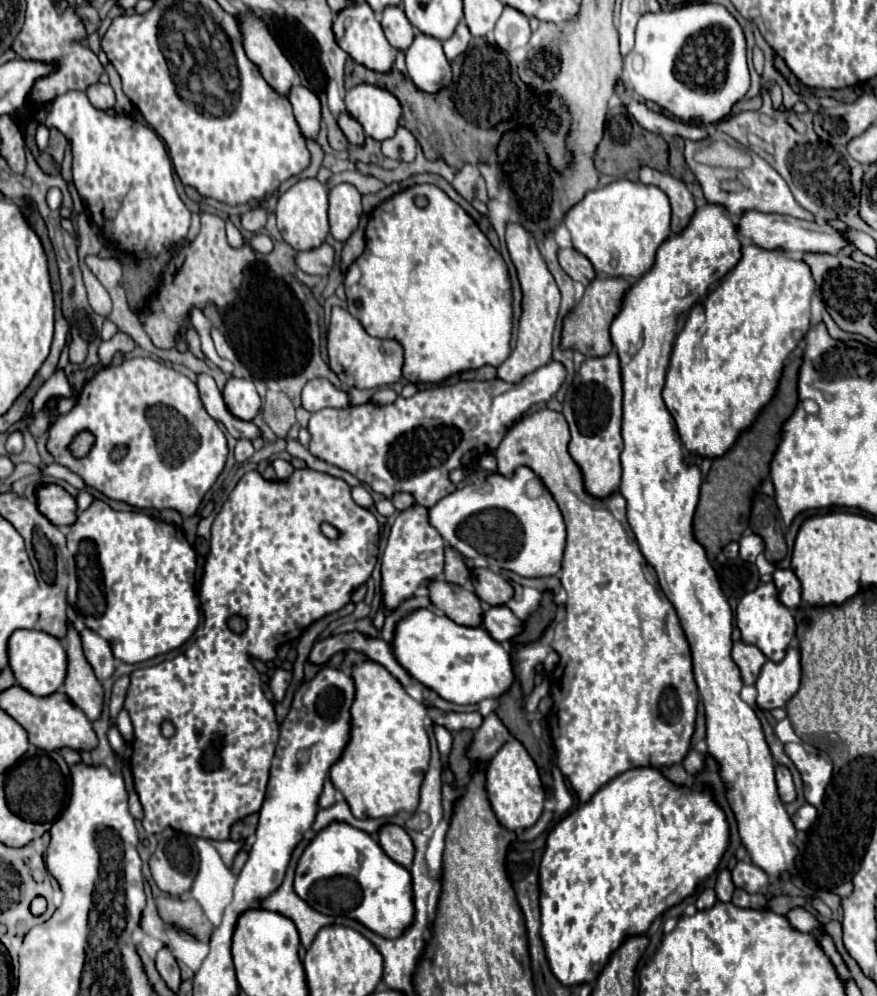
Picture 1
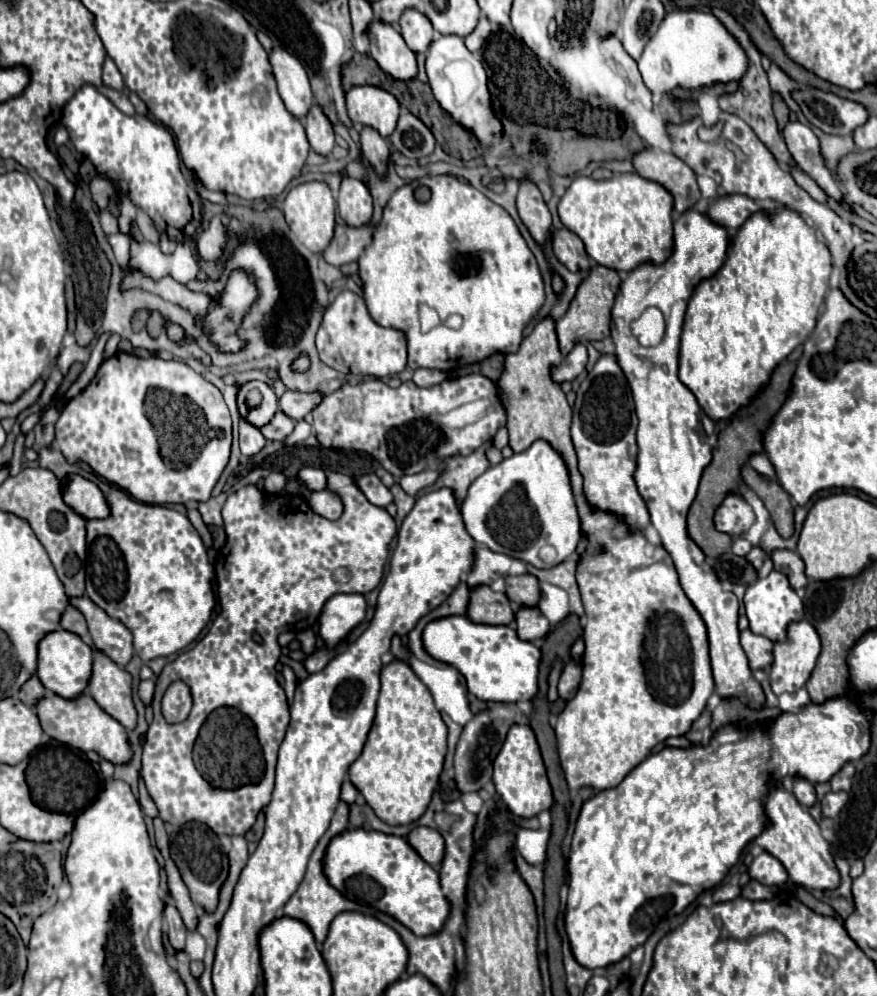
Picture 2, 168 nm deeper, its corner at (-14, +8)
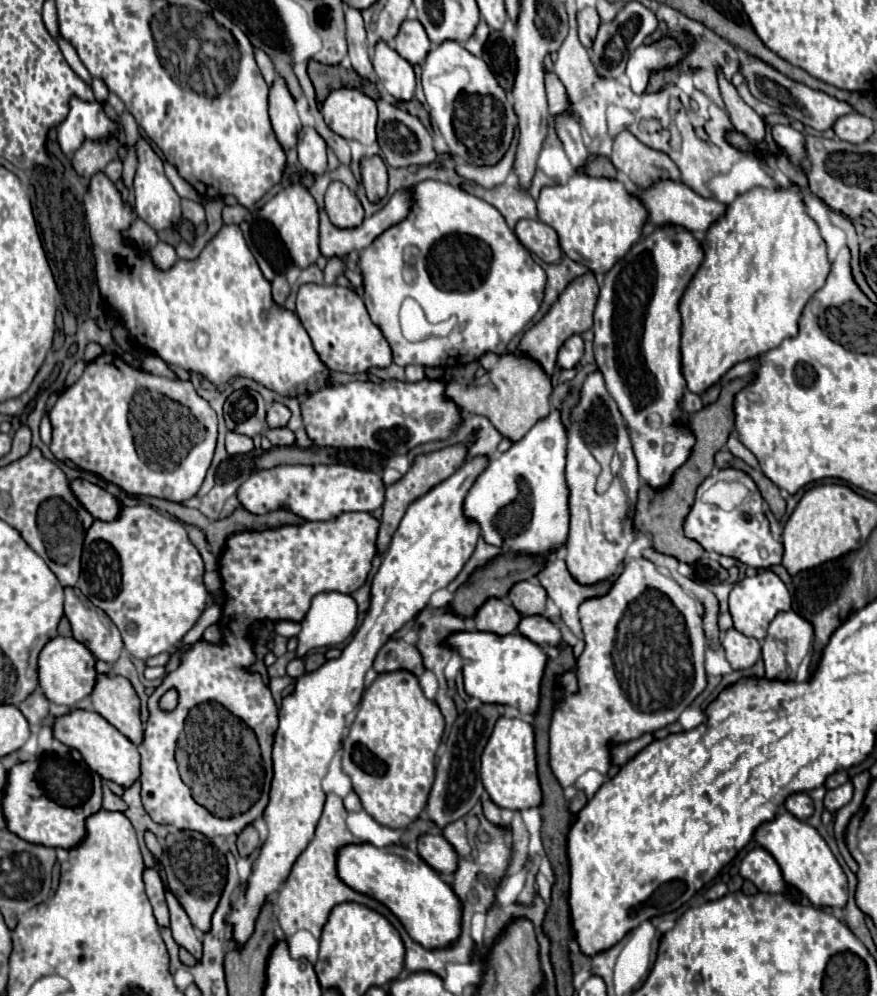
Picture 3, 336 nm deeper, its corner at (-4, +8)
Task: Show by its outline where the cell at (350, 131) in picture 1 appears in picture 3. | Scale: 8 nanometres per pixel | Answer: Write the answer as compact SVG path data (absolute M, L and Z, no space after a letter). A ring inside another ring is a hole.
M379 156L361 160L361 182L369 202L379 202L387 194L387 166Z

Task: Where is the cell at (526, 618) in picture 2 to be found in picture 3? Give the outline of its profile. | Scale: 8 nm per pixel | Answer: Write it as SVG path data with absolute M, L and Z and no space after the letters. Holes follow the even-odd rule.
M523 616L519 632L539 646L557 646L563 648L561 630L549 622L545 616Z

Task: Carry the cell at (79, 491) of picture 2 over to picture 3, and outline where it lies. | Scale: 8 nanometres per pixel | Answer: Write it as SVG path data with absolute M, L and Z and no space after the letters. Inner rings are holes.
M73 480L71 488L75 492L75 496L81 500L81 504L93 514L93 518L97 520L115 520L121 512L121 502L119 498L115 498L113 494L109 494L107 490L87 482L87 480Z

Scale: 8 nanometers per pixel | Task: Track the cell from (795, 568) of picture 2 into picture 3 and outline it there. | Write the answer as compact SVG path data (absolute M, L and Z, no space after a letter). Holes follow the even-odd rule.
M755 484L749 486L749 496L743 498L733 510L721 510L715 504L701 502L697 496L689 514L683 520L683 532L687 538L695 540L703 546L705 552L715 552L721 556L731 556L751 568L769 568L775 564L781 564L783 548L781 542L777 542L769 530L769 520L761 508L761 494Z

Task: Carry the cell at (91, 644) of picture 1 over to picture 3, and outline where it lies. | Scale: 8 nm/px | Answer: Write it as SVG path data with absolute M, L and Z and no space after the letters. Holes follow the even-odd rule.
M65 588L65 616L71 624L73 638L85 644L97 660L113 664L119 658L123 650L119 630L117 636L113 636L111 628L77 588Z

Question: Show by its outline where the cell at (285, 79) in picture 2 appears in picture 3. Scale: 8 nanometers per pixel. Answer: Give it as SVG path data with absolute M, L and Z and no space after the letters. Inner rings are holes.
M277 78L269 92L269 120L271 120L273 132L275 132L281 148L285 152L291 150L297 144L301 120L295 110L293 96L289 94L283 78Z

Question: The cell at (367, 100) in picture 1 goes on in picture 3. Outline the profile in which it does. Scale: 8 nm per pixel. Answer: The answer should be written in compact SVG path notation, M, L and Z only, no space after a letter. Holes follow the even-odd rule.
M355 88L333 90L325 98L321 114L329 130L345 140L357 140L361 144L373 144L377 140L377 104Z

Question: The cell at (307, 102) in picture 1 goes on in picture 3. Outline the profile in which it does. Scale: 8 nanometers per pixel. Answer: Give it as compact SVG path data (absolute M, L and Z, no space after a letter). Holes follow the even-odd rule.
M303 128L297 144L299 164L311 176L323 176L327 172L327 148L323 138L313 128Z

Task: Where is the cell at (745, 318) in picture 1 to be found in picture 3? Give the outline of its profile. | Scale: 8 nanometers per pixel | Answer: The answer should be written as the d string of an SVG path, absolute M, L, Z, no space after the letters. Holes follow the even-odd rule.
M797 184L779 190L755 186L737 196L727 204L725 214L709 226L701 240L701 248L705 252L705 260L679 304L683 318L683 376L687 380L687 388L695 394L703 394L709 386L719 382L733 364L757 358L759 354L777 348L785 338L793 338L807 300L817 292L817 288L821 288L821 284L825 284L825 276L831 266L827 260L825 240L821 238L815 220L807 214L803 190Z

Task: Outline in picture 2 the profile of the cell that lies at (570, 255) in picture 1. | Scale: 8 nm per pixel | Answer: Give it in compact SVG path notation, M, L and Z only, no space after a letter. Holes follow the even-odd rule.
M561 228L561 230L553 230L553 250L557 254L557 258L571 270L571 272L589 272L591 264L589 264L589 254L585 250L583 240L579 240L579 236L575 236L571 230Z

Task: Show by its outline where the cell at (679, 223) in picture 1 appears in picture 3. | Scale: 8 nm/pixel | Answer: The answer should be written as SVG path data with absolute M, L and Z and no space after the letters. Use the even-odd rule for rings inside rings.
M629 130L615 136L611 162L641 188L647 188L659 178L679 180L677 164L667 154L641 144Z

